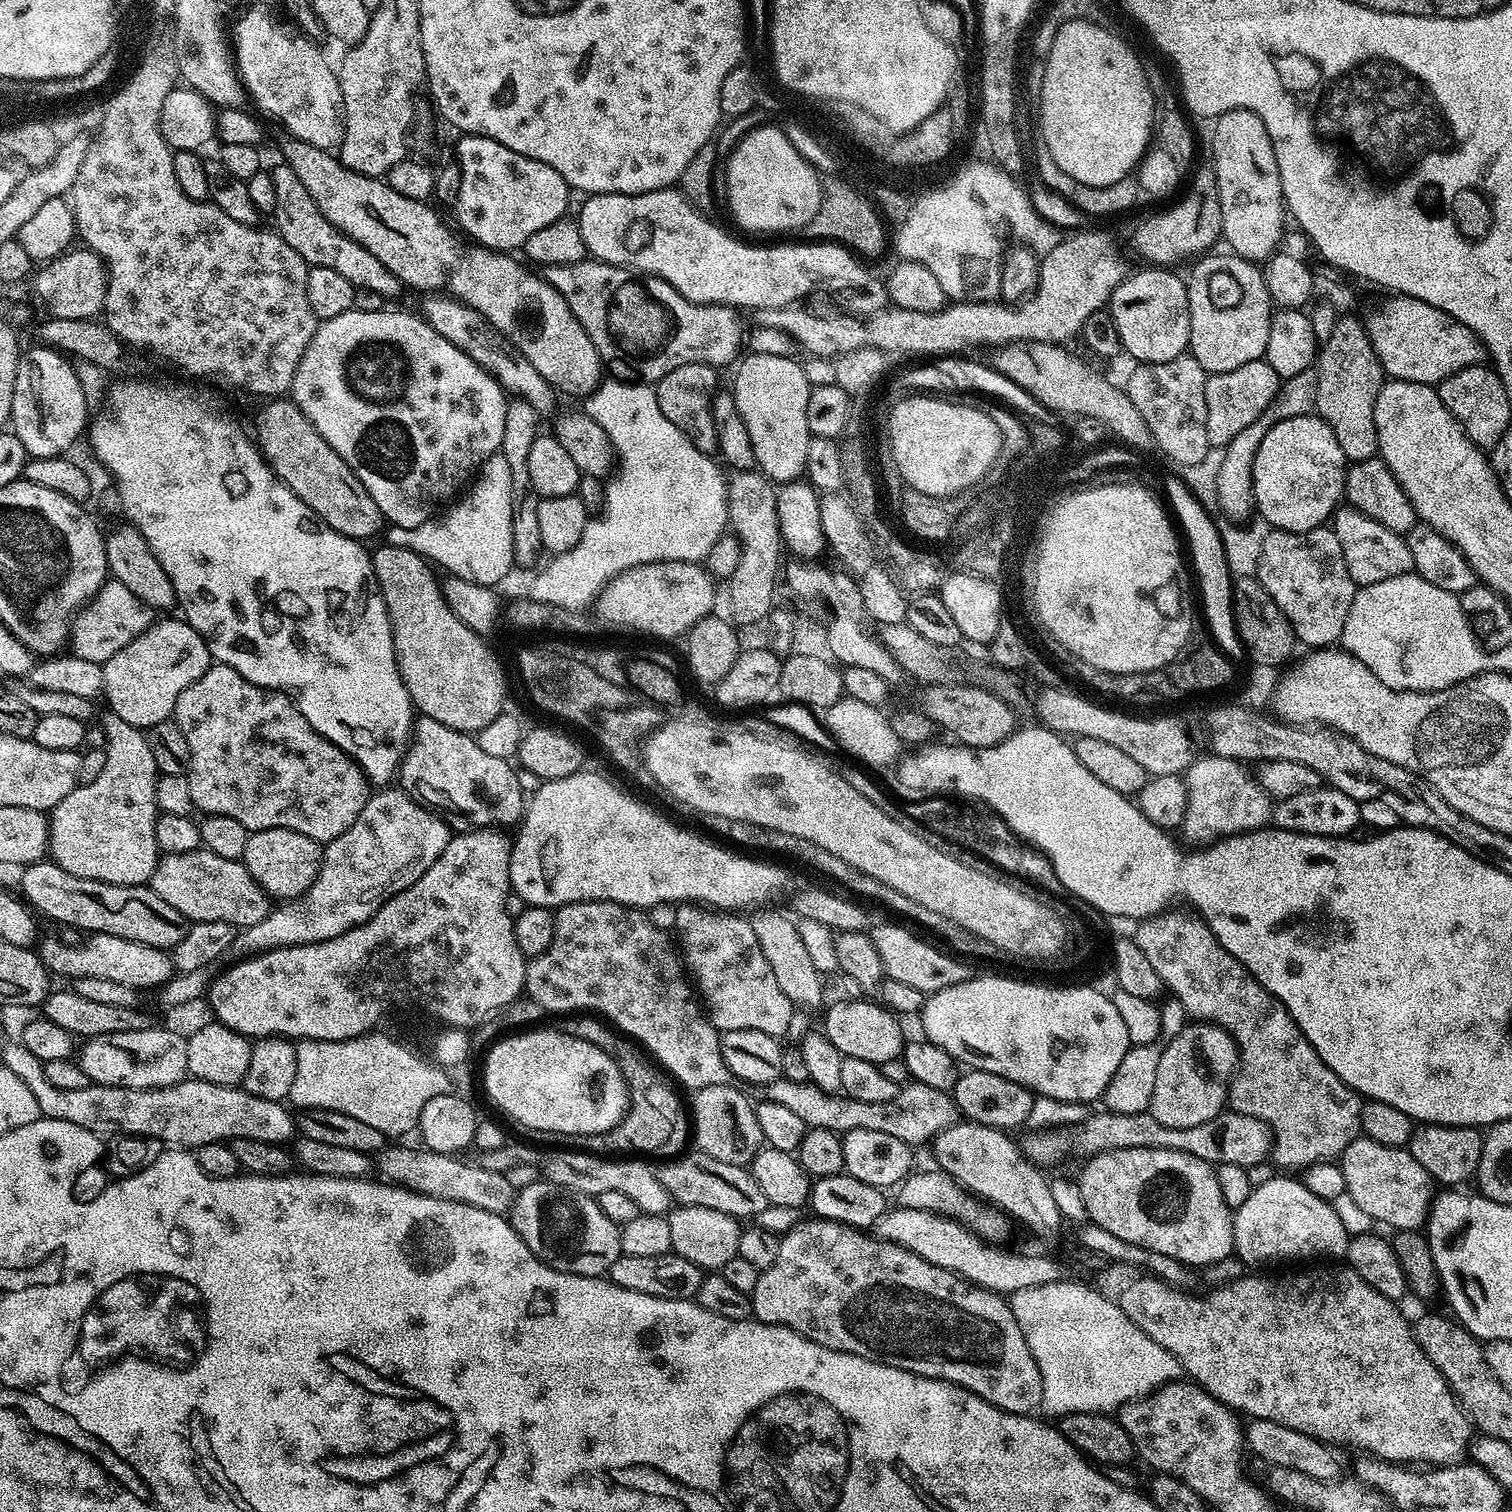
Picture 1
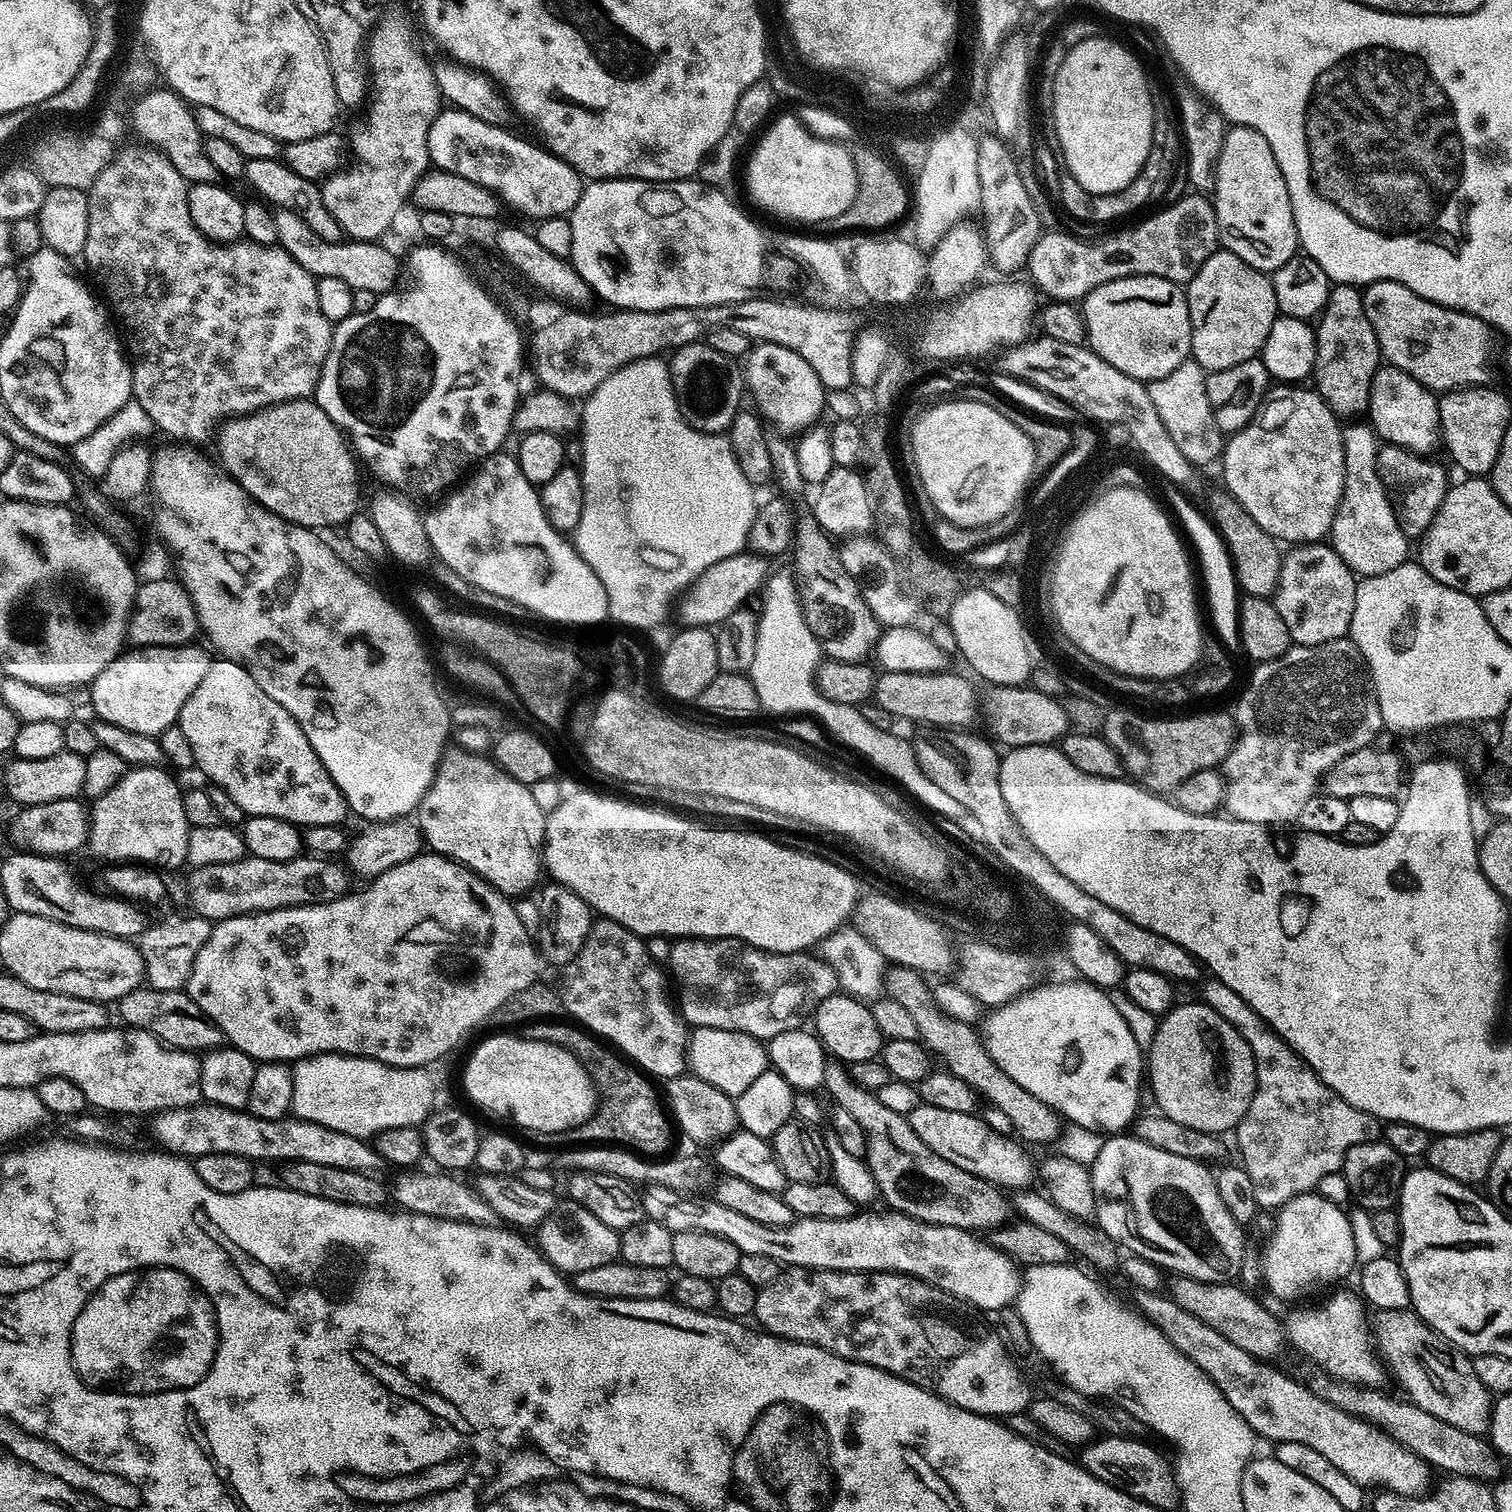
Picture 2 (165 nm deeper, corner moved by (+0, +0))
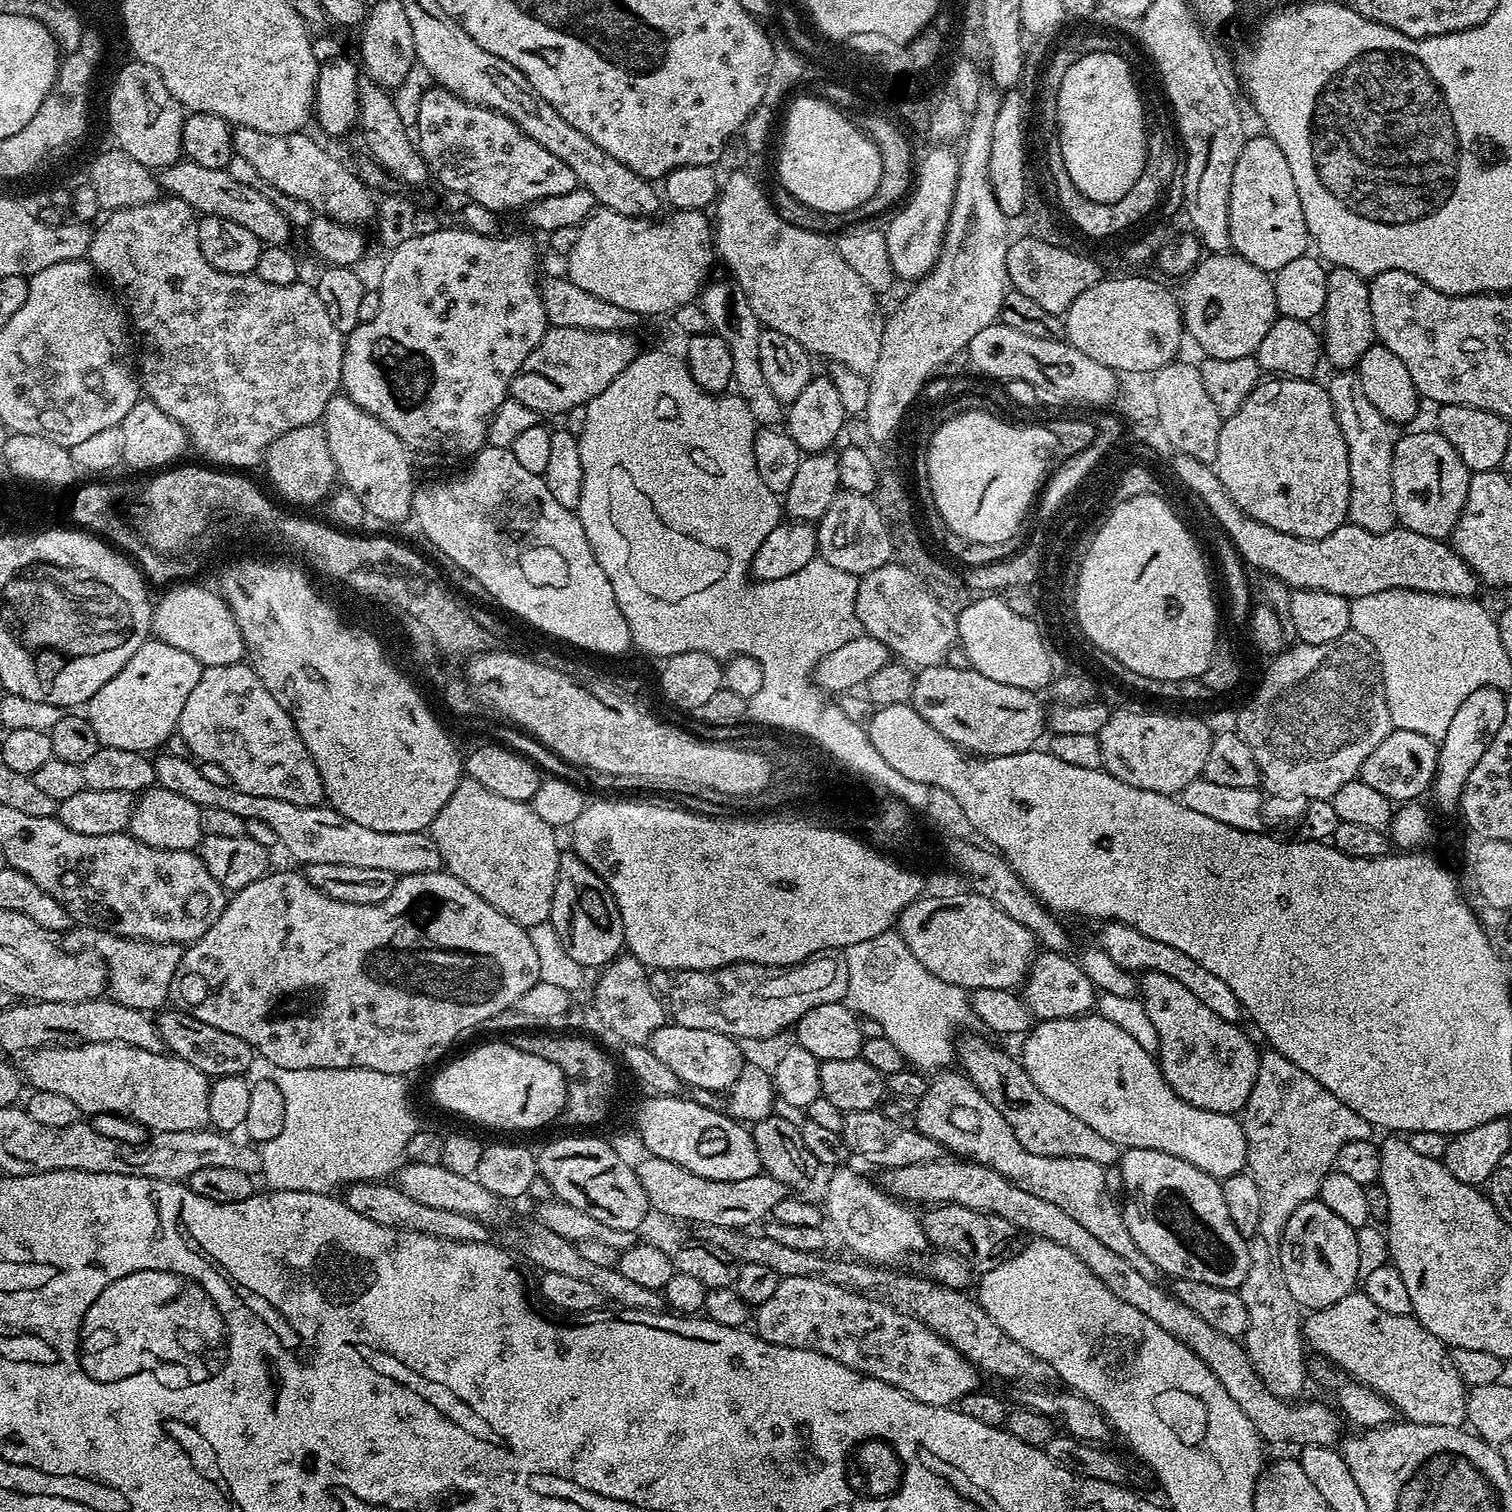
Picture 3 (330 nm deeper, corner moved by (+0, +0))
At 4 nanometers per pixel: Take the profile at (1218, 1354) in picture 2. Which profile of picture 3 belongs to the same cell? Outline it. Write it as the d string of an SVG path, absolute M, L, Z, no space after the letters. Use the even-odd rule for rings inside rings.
M958 1158L889 1169L883 1176L885 1189L902 1202L922 1202L924 1206L956 1204L979 1212L996 1214L1014 1225L1021 1233L1030 1233L1030 1236L1037 1239L1049 1240L1070 1250L1070 1254L1074 1254L1074 1258L1083 1262L1119 1300L1142 1310L1142 1314L1146 1314L1150 1322L1162 1326L1166 1334L1183 1342L1199 1360L1206 1362L1214 1378L1222 1382L1226 1394L1230 1394L1230 1398L1238 1402L1238 1410L1242 1410L1242 1414L1250 1418L1261 1441L1268 1443L1269 1440L1272 1444L1292 1443L1296 1444L1295 1446L1317 1444L1327 1448L1341 1443L1342 1420L1331 1407L1328 1409L1324 1404L1289 1402L1273 1394L1265 1386L1264 1379L1258 1375L1254 1365L1248 1361L1248 1353L1244 1351L1239 1339L1232 1339L1208 1326L1198 1314L1190 1310L1190 1307L1176 1300L1167 1287L1159 1288L1156 1280L1142 1278L1142 1274L1131 1268L1126 1258L1118 1258L1114 1250L1102 1246L1102 1242L1098 1242L1094 1234L1083 1229L1070 1214L1066 1214L1052 1202L1043 1201L1042 1198L1015 1187L1008 1179L989 1167Z

